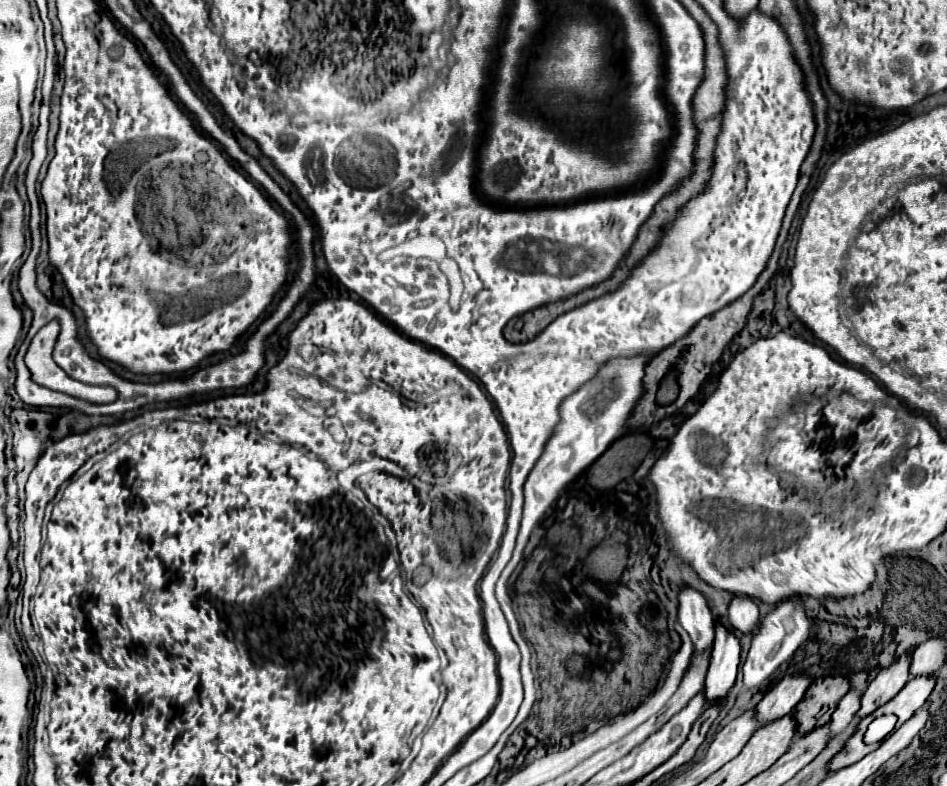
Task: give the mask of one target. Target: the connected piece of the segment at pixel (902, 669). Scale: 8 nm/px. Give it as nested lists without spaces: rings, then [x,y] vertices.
[[[902,656],[890,668],[882,670],[862,694],[860,710],[856,712],[856,716],[864,718],[872,714],[876,708],[884,706],[888,700],[892,700],[900,692],[900,688],[908,682],[908,664],[910,664],[910,656]]]

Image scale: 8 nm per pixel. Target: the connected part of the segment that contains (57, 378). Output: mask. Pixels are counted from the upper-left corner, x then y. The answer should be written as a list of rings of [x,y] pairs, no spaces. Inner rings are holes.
[[[48,322],[30,342],[28,352],[24,356],[26,360],[26,368],[30,370],[32,382],[50,388],[54,392],[62,392],[68,394],[72,398],[78,400],[86,400],[92,404],[104,404],[106,400],[114,400],[116,398],[116,390],[110,386],[88,386],[82,382],[76,382],[72,378],[66,376],[66,372],[62,372],[62,368],[58,368],[58,364],[54,364],[50,352],[54,348],[54,340],[58,336],[58,322]]]

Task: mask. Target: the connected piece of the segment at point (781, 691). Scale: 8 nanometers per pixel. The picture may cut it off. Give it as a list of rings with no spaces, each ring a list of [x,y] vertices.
[[[786,676],[782,678],[754,708],[754,718],[760,726],[766,726],[778,718],[788,716],[796,704],[802,700],[806,688],[812,680],[806,676]]]

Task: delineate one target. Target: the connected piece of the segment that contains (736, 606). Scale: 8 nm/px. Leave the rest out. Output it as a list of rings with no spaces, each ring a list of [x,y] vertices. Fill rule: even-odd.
[[[736,596],[728,608],[728,622],[740,634],[750,634],[758,624],[758,606],[744,596]]]

